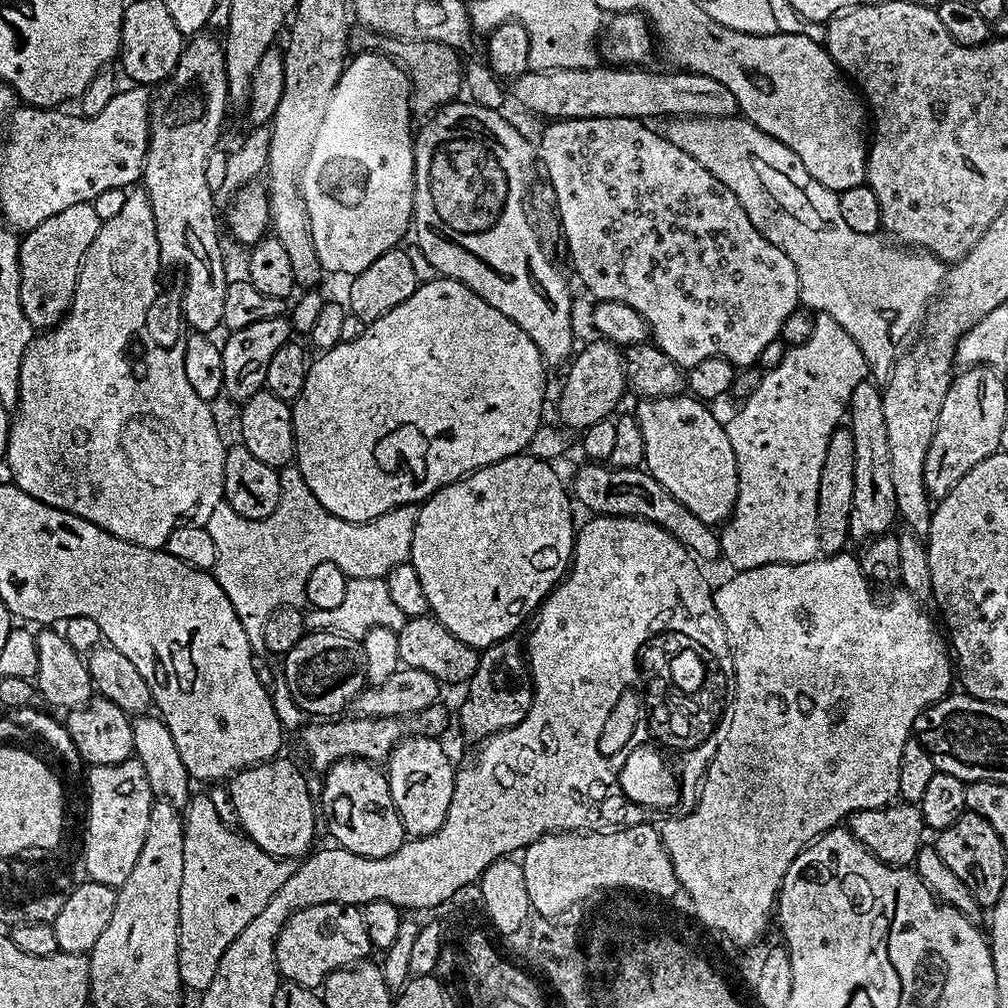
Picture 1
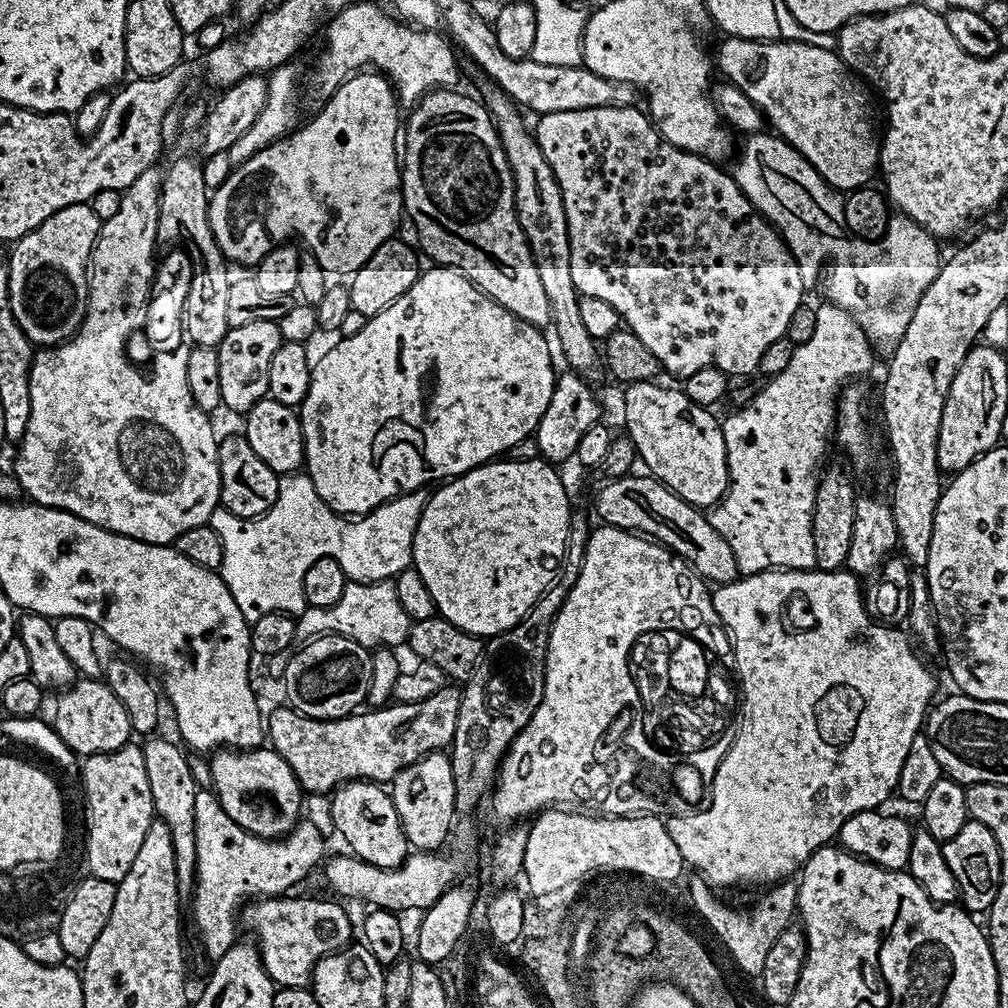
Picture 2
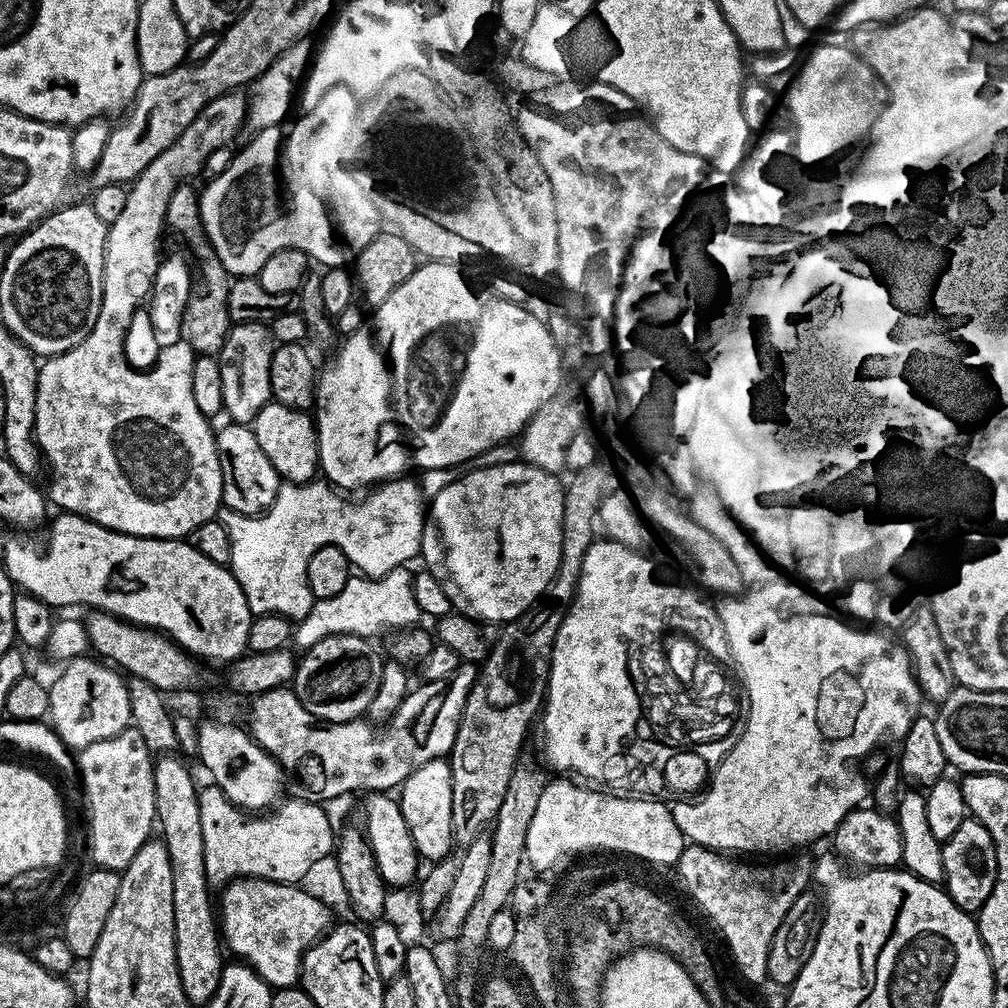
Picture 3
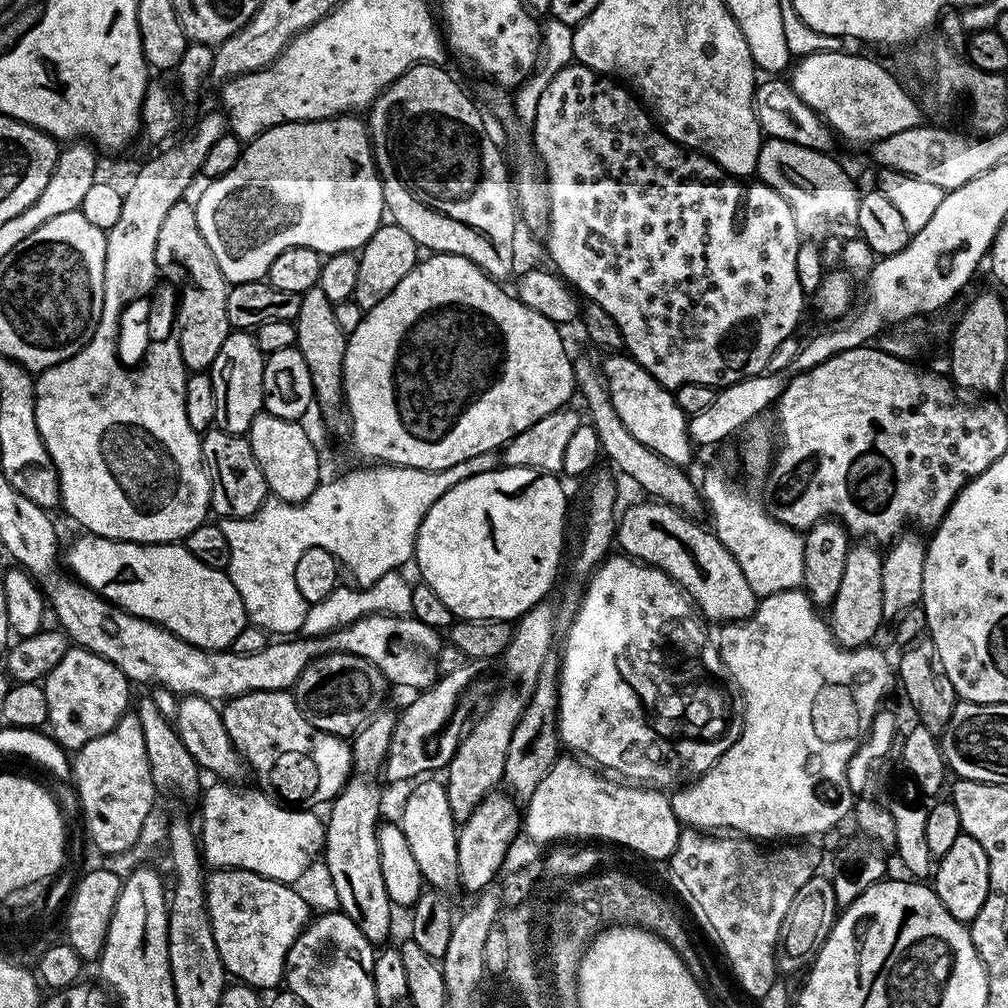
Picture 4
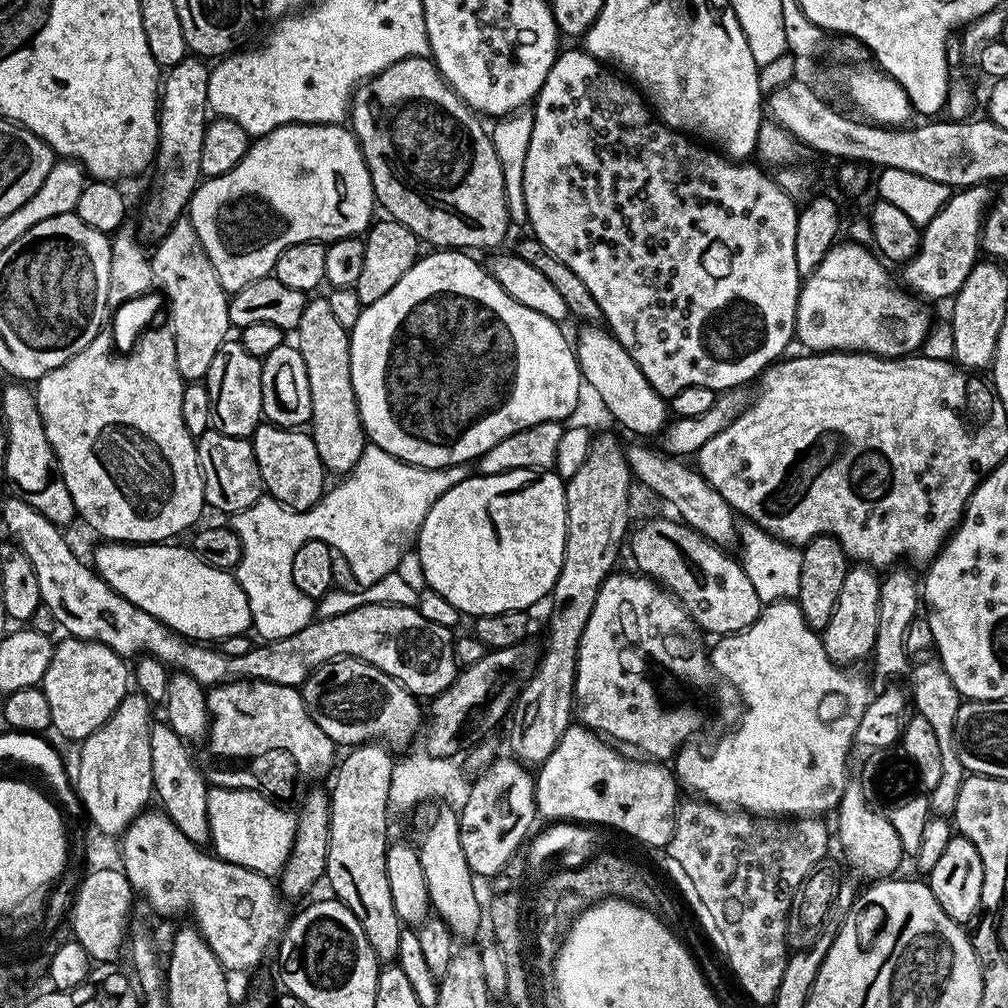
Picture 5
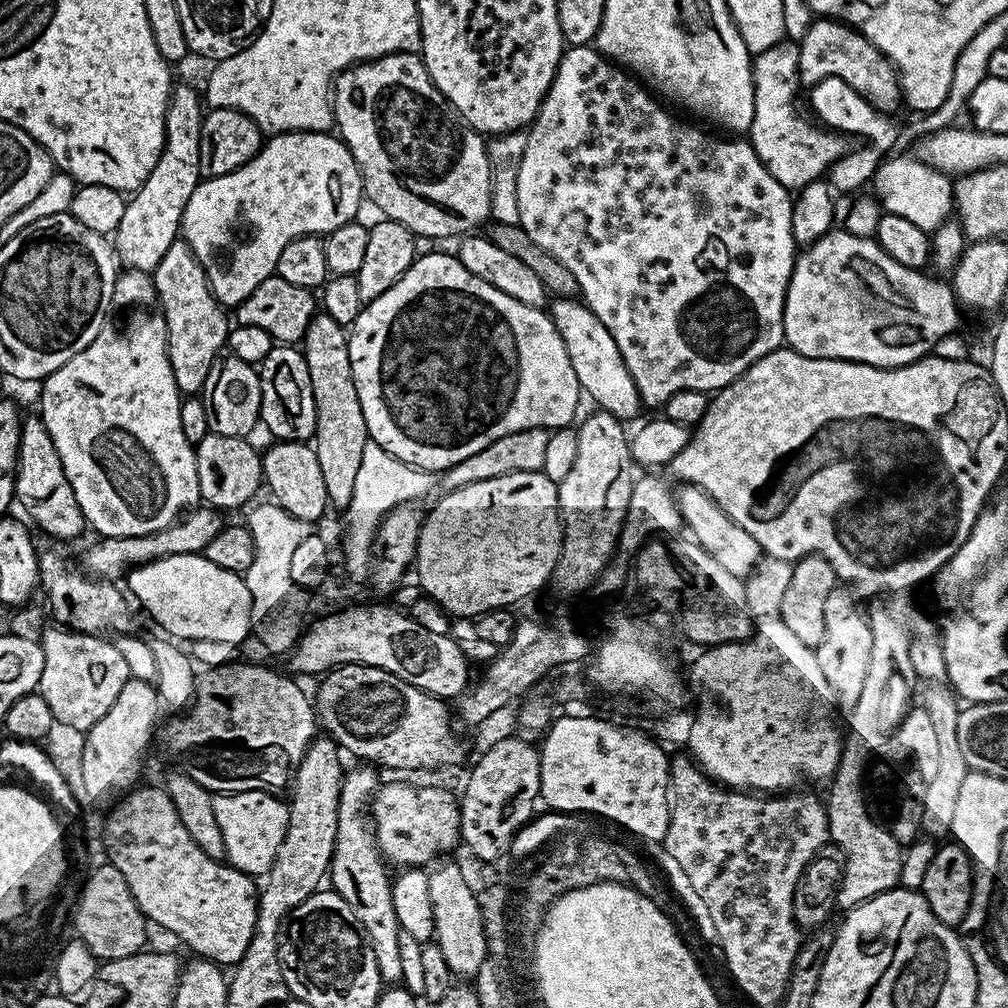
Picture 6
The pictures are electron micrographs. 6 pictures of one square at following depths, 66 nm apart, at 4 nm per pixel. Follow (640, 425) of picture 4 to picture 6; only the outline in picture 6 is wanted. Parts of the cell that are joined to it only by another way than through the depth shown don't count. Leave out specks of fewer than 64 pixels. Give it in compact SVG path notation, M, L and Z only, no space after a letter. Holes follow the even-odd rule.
M556 298L551 304L552 321L566 346L566 354L570 354L570 366L574 366L581 393L587 399L589 396L596 403L593 405L597 409L614 414L621 422L634 419L642 411L640 395L634 386L634 378L630 378L630 370L626 370L624 359L610 330L606 330L606 326L598 322L598 318L589 310L587 304L579 299Z

